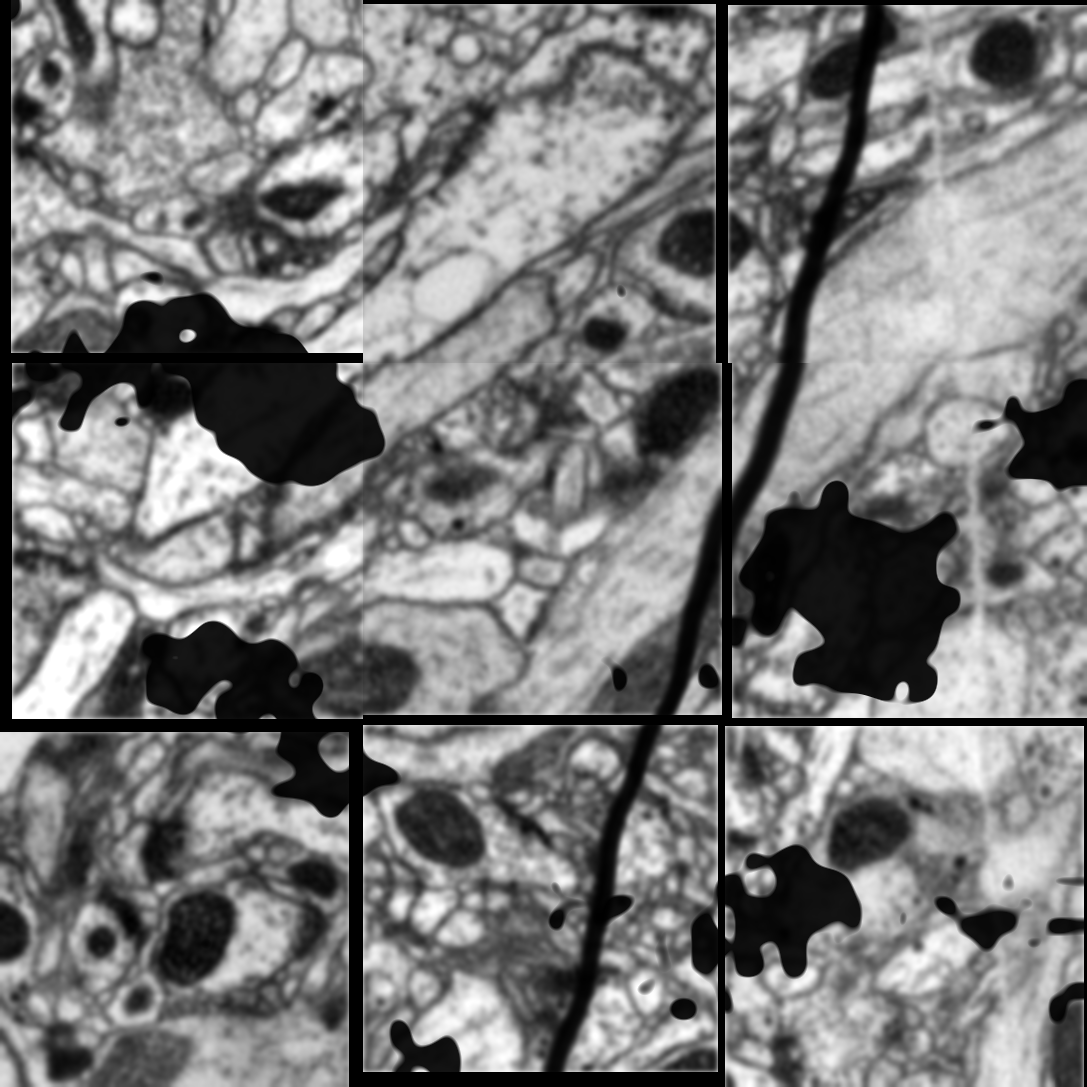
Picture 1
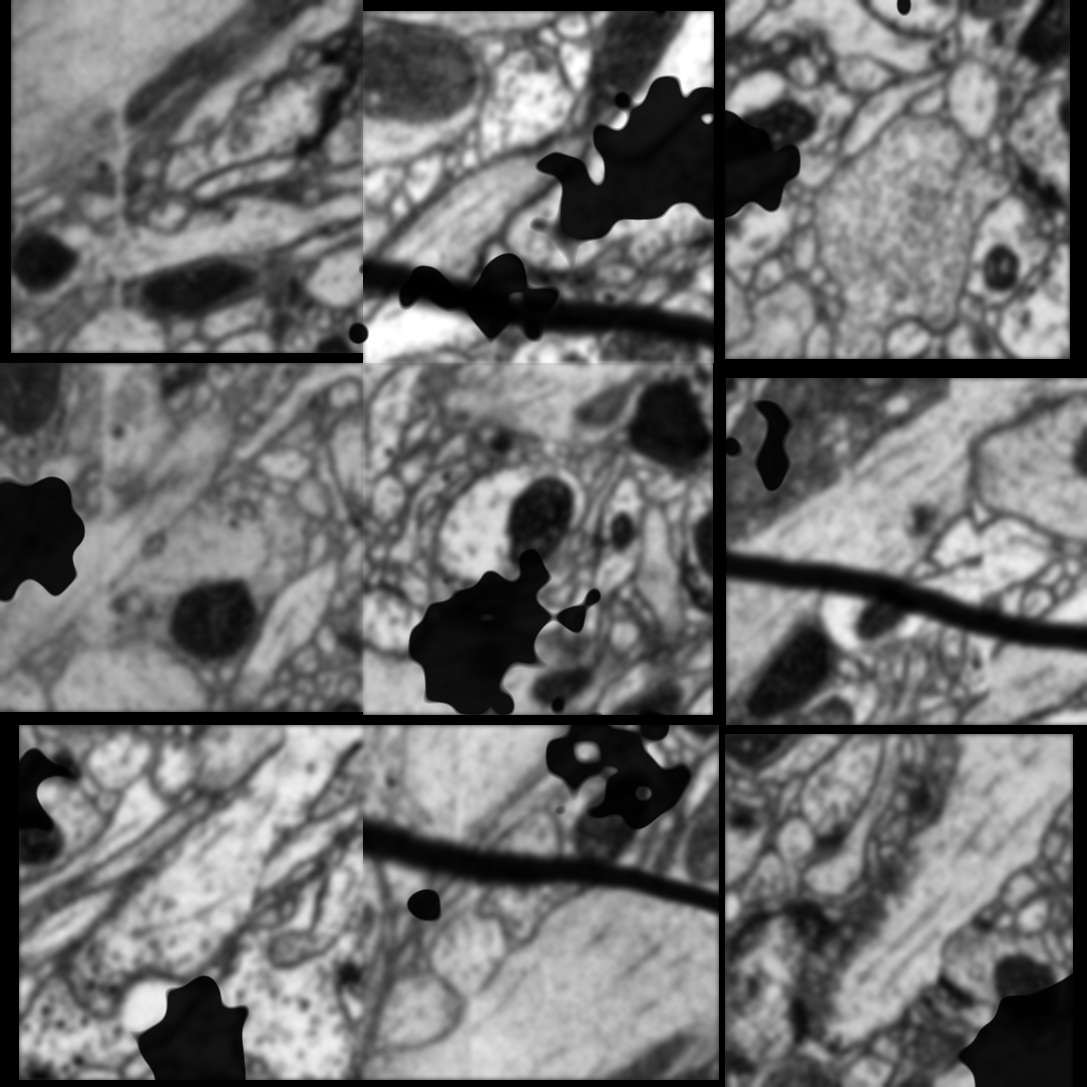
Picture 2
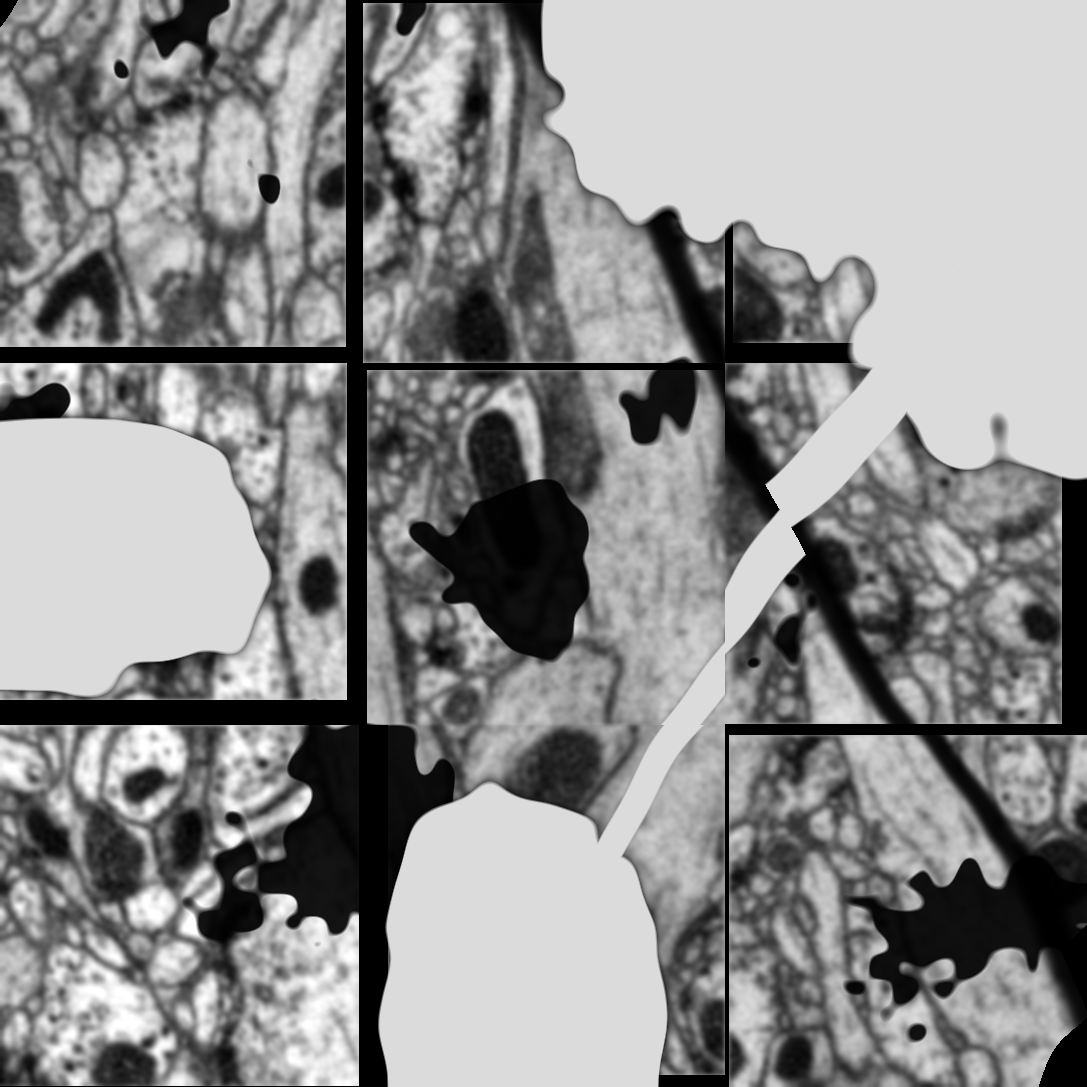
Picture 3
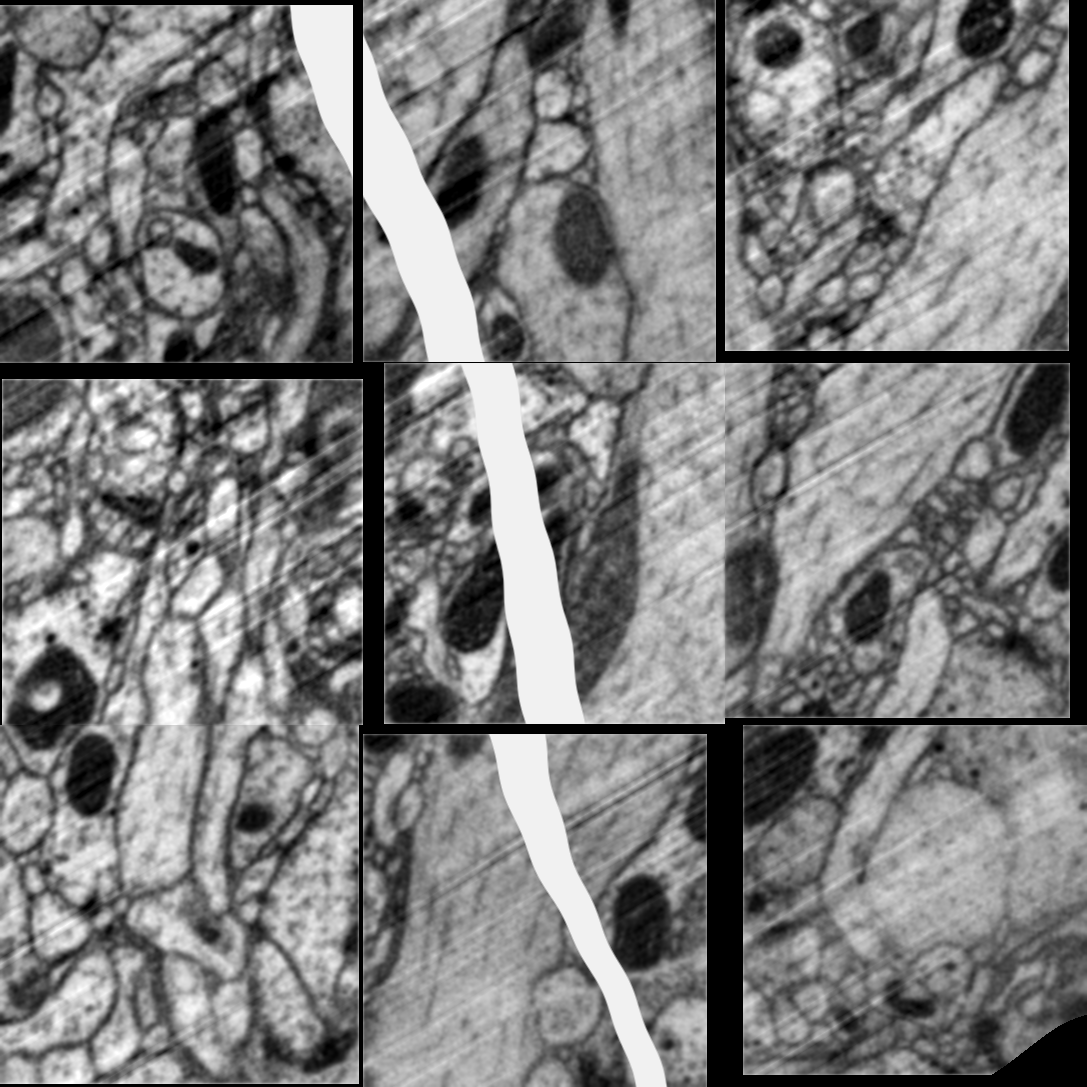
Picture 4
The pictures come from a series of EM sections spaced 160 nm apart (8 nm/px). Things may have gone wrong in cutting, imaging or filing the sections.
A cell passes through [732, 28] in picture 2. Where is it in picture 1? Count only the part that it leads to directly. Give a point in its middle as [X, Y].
[313, 318]

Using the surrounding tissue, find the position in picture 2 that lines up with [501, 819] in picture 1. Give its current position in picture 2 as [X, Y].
[968, 997]

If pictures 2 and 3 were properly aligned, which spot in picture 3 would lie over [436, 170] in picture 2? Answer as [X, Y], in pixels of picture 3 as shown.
[463, 757]

